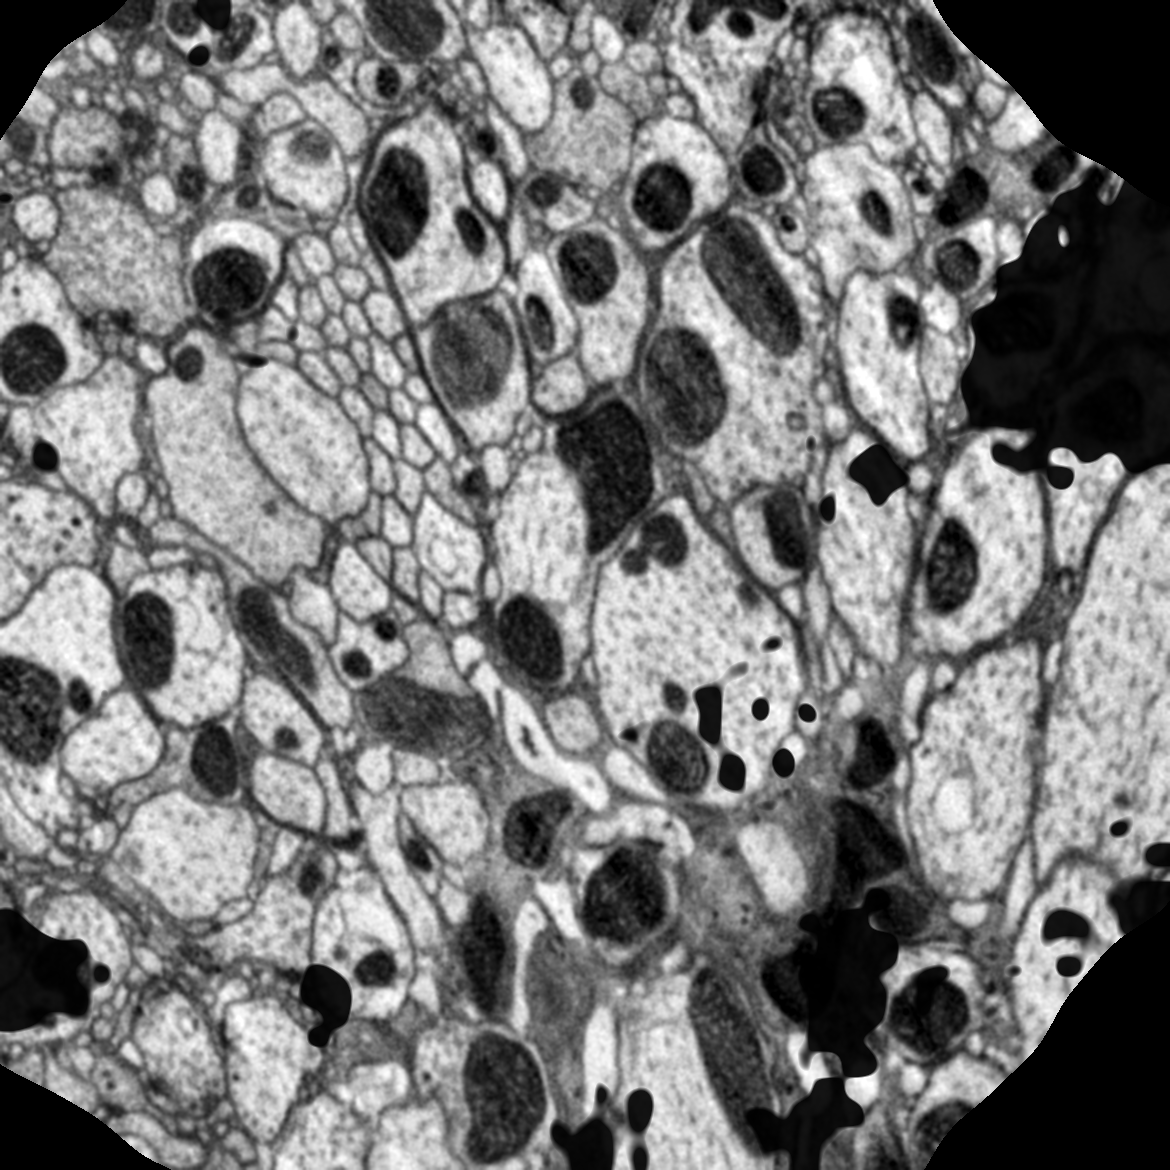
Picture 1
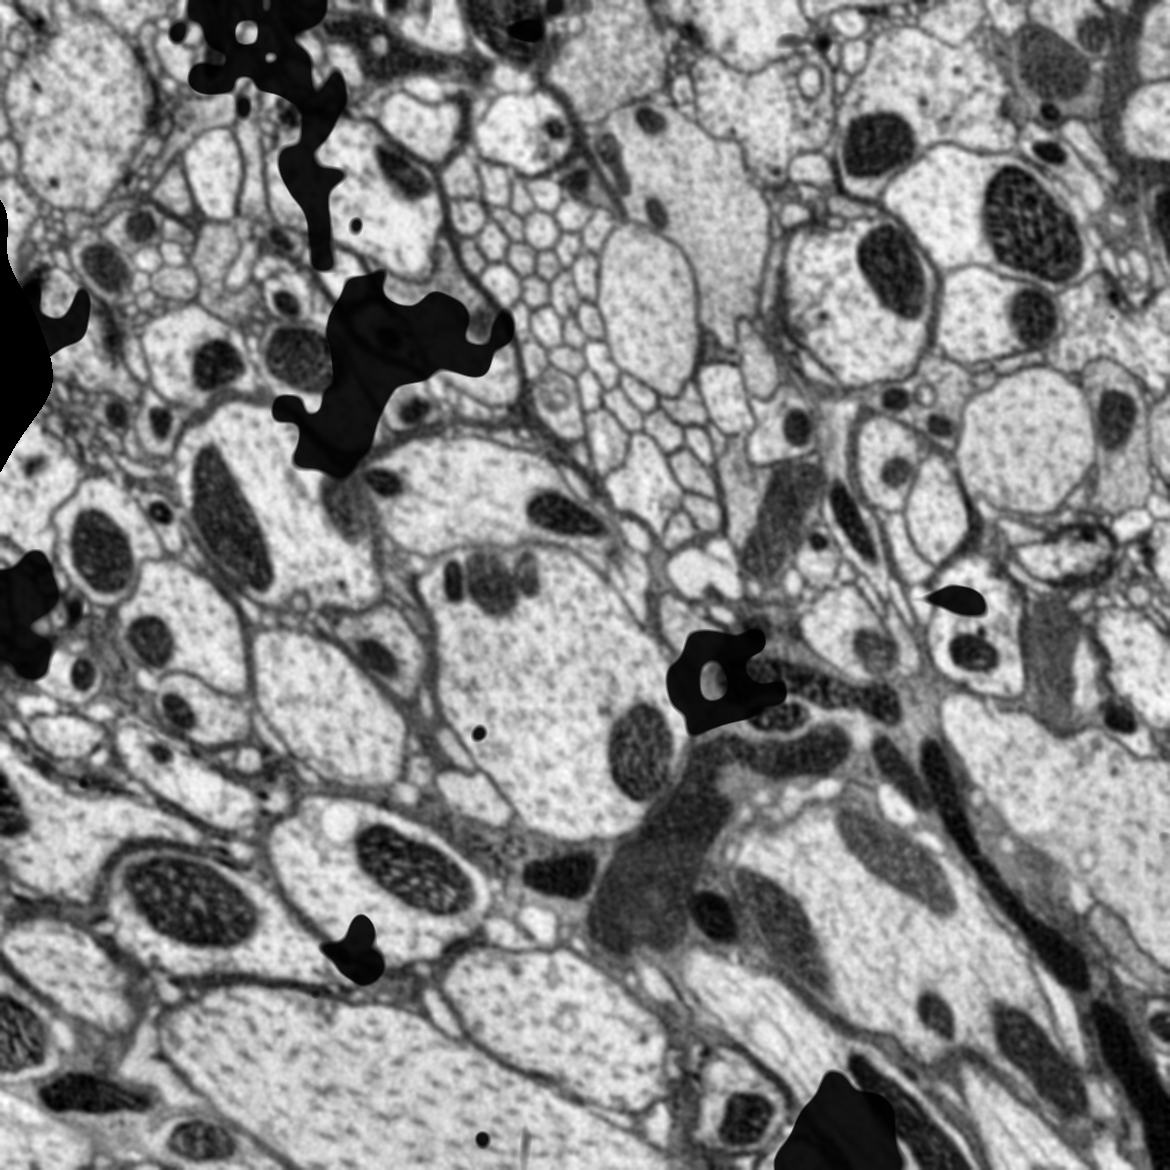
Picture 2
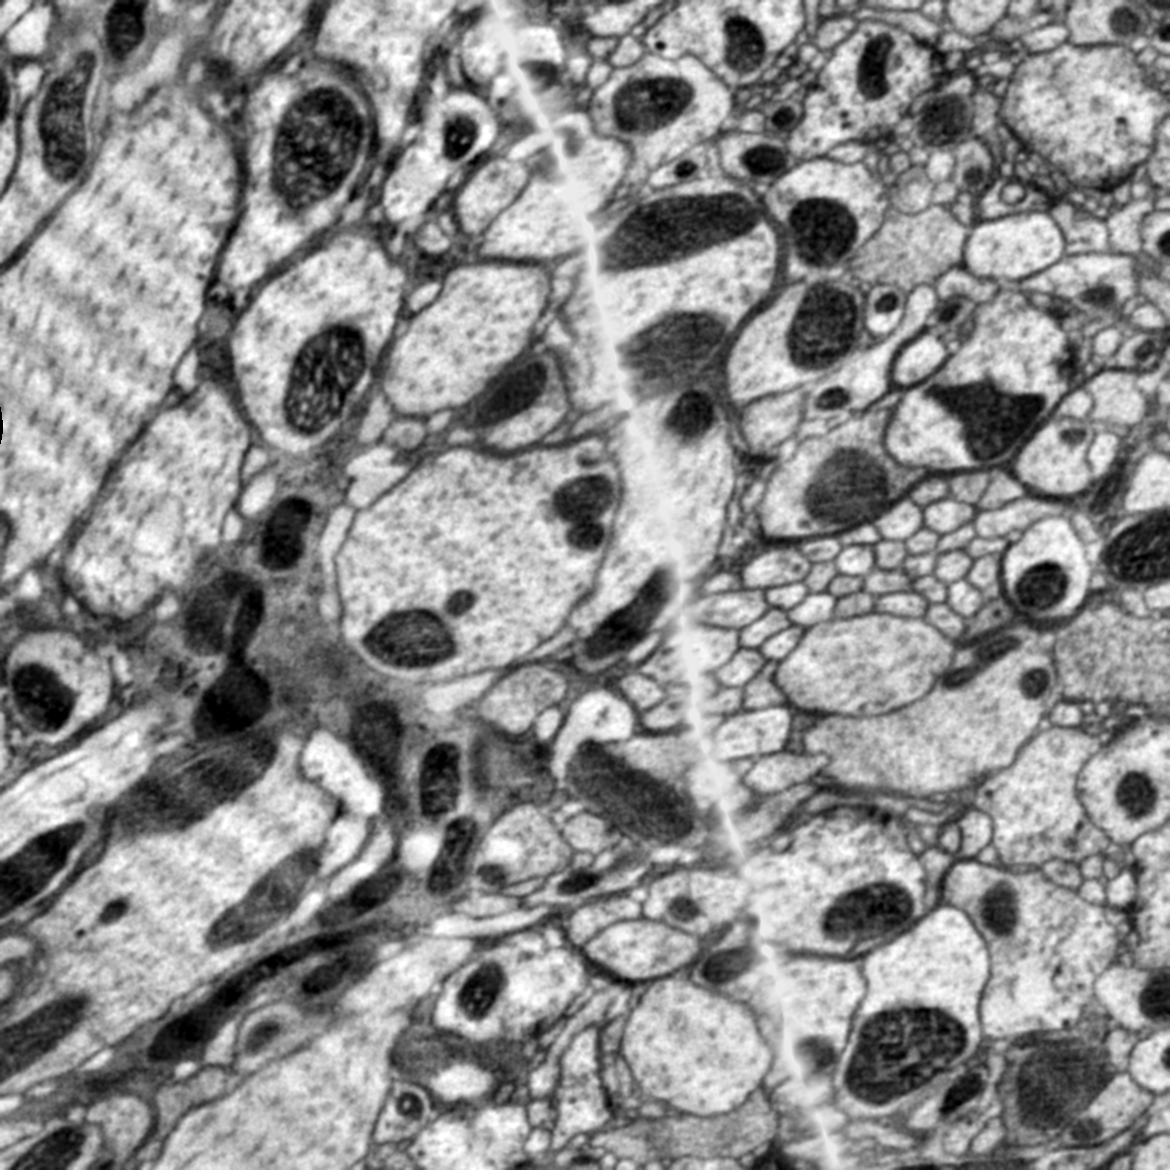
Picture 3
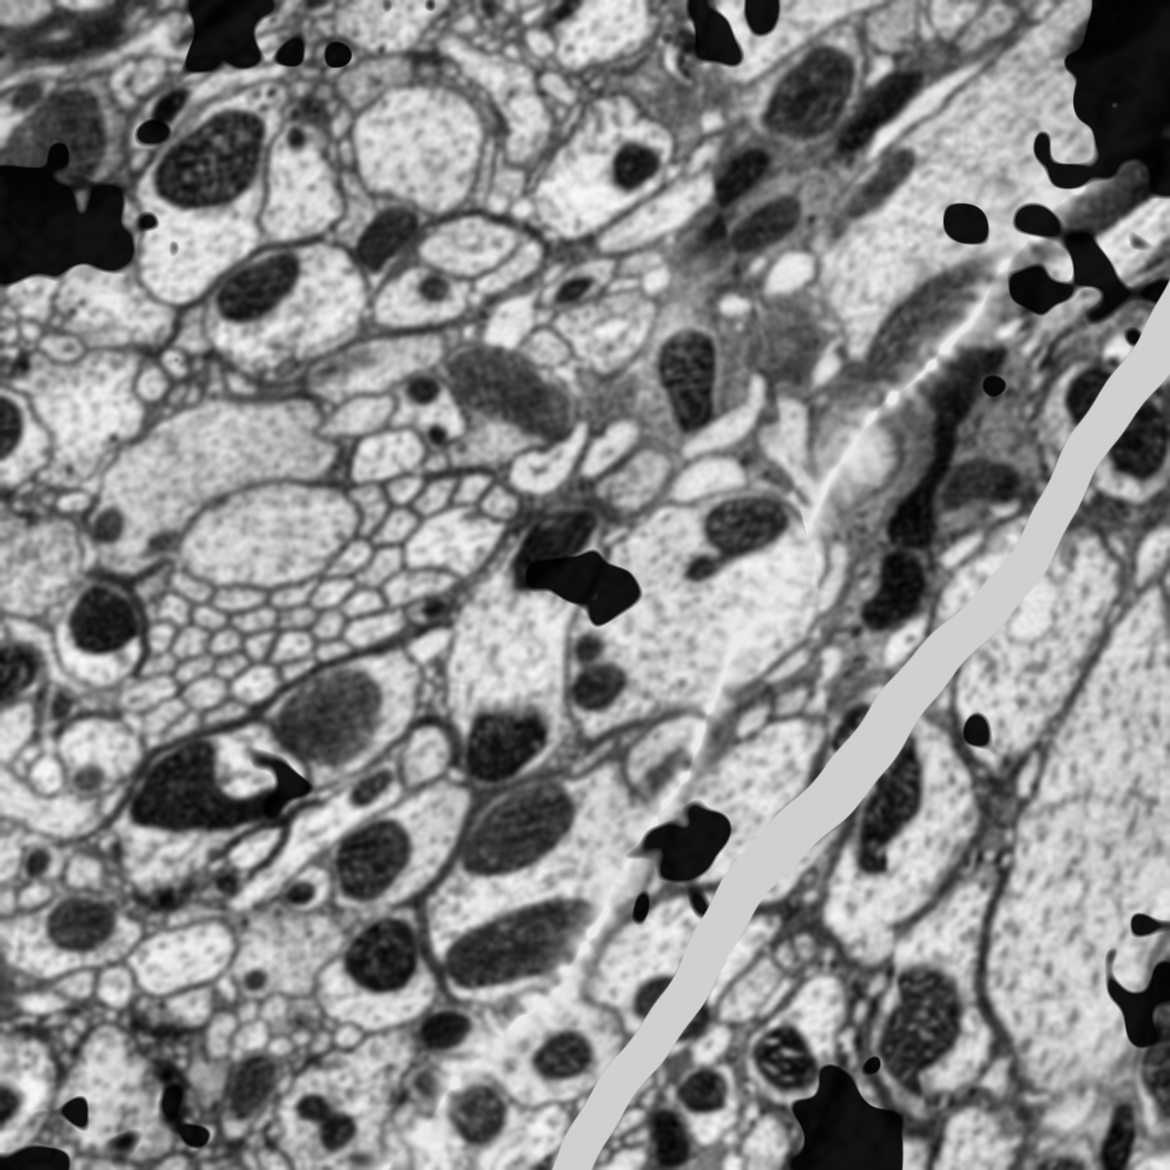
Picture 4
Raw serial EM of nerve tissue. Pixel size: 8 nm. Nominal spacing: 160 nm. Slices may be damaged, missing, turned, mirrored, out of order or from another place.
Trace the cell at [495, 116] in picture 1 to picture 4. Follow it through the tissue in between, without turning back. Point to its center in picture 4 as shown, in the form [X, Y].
[318, 826]

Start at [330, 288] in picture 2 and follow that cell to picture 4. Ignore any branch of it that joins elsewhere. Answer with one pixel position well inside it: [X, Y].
[254, 850]

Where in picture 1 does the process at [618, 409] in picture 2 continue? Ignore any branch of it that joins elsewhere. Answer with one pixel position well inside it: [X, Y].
[411, 487]

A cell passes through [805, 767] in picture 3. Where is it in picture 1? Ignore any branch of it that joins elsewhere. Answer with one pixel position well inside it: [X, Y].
[313, 604]

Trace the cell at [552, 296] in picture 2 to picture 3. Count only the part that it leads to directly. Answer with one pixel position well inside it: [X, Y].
[878, 581]

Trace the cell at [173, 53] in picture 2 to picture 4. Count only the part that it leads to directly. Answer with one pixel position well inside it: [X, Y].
[79, 986]

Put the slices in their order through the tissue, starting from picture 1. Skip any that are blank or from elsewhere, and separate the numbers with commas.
1, 4, 3, 2

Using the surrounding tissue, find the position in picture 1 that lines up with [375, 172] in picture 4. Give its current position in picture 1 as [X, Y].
[168, 799]

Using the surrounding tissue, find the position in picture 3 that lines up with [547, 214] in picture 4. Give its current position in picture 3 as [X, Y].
[564, 968]

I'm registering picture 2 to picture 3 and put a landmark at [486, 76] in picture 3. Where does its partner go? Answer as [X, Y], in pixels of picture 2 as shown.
[79, 728]

